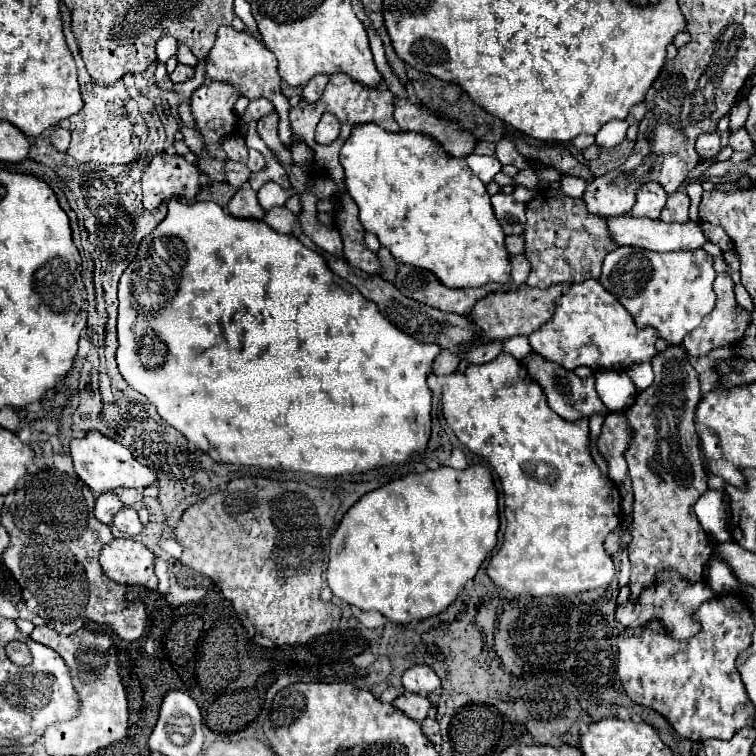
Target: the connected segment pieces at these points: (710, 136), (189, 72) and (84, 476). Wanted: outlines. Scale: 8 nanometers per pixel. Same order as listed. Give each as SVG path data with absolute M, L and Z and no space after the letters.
M706 132L706 134L698 136L696 152L700 154L700 158L716 156L720 152L720 136L718 136L718 132Z
M178 64L178 66L176 66L176 70L170 74L170 80L172 80L174 84L180 84L180 82L186 82L186 80L190 80L192 76L194 76L194 68L192 68L192 66Z
M88 432L86 438L82 440L72 440L70 444L72 450L72 460L74 460L74 470L78 474L78 478L94 492L112 492L116 488L136 488L136 490L144 490L150 484L156 484L156 474L142 466L130 452L126 446L106 438L100 432Z

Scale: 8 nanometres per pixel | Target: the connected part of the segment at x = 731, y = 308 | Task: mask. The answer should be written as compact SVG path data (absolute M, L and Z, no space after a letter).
M718 274L716 282L714 282L714 290L716 290L716 308L702 320L702 324L698 328L694 328L694 332L688 332L684 338L684 348L690 356L706 356L710 350L714 350L716 346L732 346L734 342L742 340L742 334L748 326L748 312L742 310L736 300L734 300L734 292L732 292L732 278L728 274Z

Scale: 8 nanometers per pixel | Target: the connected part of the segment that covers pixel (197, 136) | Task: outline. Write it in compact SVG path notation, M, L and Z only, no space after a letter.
M178 120L178 126L180 126L180 132L184 134L186 146L188 146L196 156L200 156L200 154L202 154L202 148L204 148L204 144L202 144L202 134L200 134L196 128L186 126L182 120Z

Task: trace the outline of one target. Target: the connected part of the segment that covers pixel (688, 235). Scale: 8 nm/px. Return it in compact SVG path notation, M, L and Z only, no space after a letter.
M612 216L612 218L608 218L608 232L610 232L610 238L618 246L638 246L638 248L656 250L656 252L696 250L696 248L702 248L702 244L706 242L706 236L704 236L700 224L694 224L694 222L686 222L686 224L666 224L662 220L650 220L650 218Z

